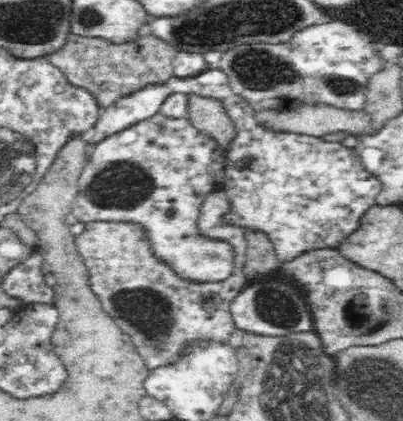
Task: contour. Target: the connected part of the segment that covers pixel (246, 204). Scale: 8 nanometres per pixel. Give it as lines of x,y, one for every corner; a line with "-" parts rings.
206,68
197,77
189,77
187,81
191,83
193,93
221,104
223,115
227,116
233,129
224,149
227,166
224,168
221,190
227,196
227,209
219,217
221,224
239,228
246,235
267,236
278,260
286,262
307,249
335,248
339,241
343,241
343,237
347,237
347,233
359,225
359,217
367,208
376,204
376,197
382,192
382,182
365,169
355,148
298,133
265,131
257,124
255,111
248,101
231,89
228,75
220,68

